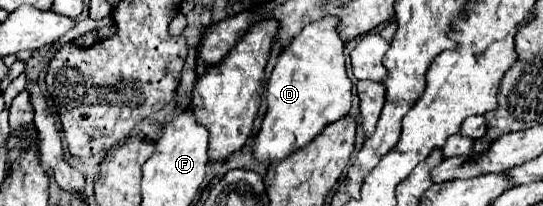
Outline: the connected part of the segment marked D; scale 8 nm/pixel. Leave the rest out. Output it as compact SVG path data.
M321 17L319 21L309 23L303 27L303 31L281 51L275 69L271 71L269 85L267 85L267 115L261 123L261 129L255 137L255 159L263 163L273 163L285 159L291 151L301 149L309 145L325 125L341 119L351 109L351 97L349 97L349 85L351 79L347 77L345 69L345 43L339 37L337 31L337 17Z

